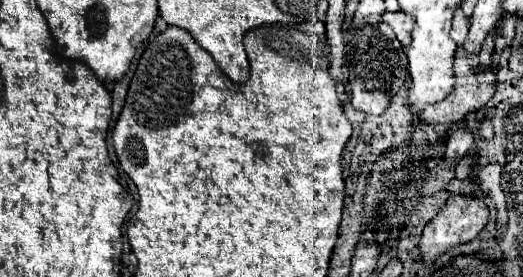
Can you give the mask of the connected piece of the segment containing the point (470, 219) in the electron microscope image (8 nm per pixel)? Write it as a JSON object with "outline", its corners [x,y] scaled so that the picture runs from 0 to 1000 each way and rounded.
{"outline":[[[864,704],[849,755],[837,769],[834,791],[826,791],[807,841],[803,863],[803,913],[830,913],[834,928],[841,913],[853,913],[868,884],[895,877],[914,856],[914,841],[929,819],[933,805],[933,747],[925,718],[906,718],[906,711],[883,711],[883,704]]]}

